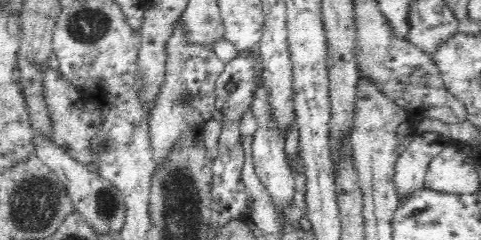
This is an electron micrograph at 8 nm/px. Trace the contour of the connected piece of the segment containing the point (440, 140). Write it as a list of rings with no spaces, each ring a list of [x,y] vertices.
[[[433,132],[414,133],[411,143],[396,161],[394,183],[399,201],[424,189],[430,161],[452,142],[449,136]]]

